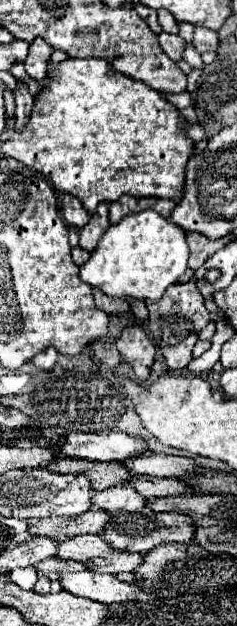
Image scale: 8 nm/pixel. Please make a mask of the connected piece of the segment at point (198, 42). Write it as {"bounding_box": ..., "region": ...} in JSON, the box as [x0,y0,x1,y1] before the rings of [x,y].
{"bounding_box":[193,27,219,53],"region":[[[195,27],[193,45],[199,53],[217,51],[219,49],[219,35],[217,35],[217,31],[211,31],[211,29],[205,29],[205,27]]]}

